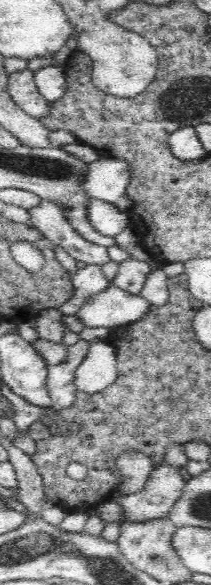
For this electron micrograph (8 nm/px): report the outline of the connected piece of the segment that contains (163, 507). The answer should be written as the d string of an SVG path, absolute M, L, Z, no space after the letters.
M161 462L152 469L146 486L141 491L123 495L115 502L124 507L124 522L160 518L171 511L175 501L181 497L185 484L179 468Z

